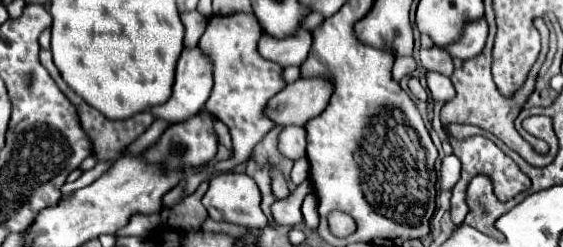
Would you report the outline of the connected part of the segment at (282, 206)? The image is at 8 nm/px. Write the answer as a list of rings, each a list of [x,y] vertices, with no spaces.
[[[307,179],[291,193],[291,197],[287,197],[283,201],[277,201],[271,207],[275,221],[281,223],[281,225],[289,225],[289,227],[301,223],[303,221],[303,217],[301,217],[301,203],[303,203],[305,195],[309,195],[311,191],[313,191],[313,185],[311,185],[311,179]]]

